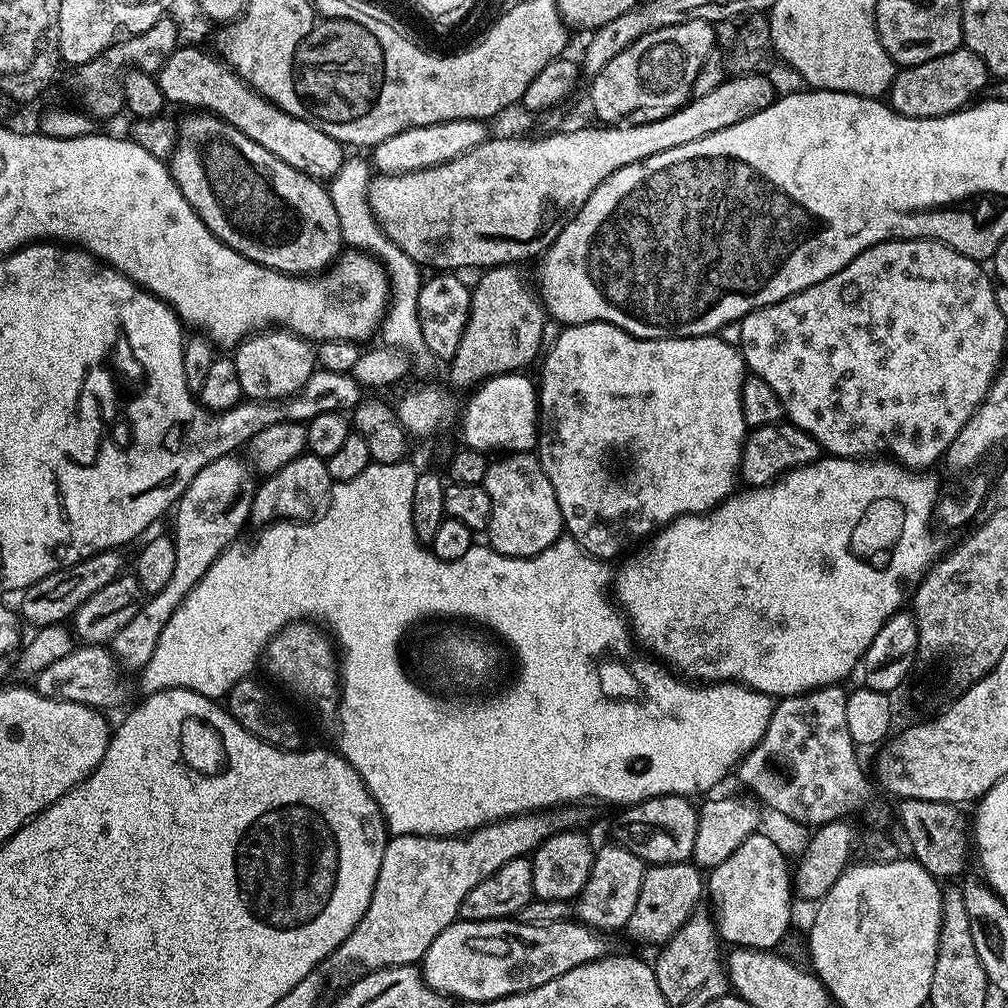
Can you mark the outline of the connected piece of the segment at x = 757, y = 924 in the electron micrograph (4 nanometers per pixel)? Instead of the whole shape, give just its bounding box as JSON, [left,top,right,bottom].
[706,834,794,950]

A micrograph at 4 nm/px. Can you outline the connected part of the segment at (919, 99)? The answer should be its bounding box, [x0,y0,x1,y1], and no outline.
[886,46,990,120]

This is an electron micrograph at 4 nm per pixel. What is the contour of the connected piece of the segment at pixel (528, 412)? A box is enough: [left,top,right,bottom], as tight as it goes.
[460,372,538,454]

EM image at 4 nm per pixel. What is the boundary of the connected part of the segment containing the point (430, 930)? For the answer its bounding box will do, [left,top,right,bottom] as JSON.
[331,812,557,970]

